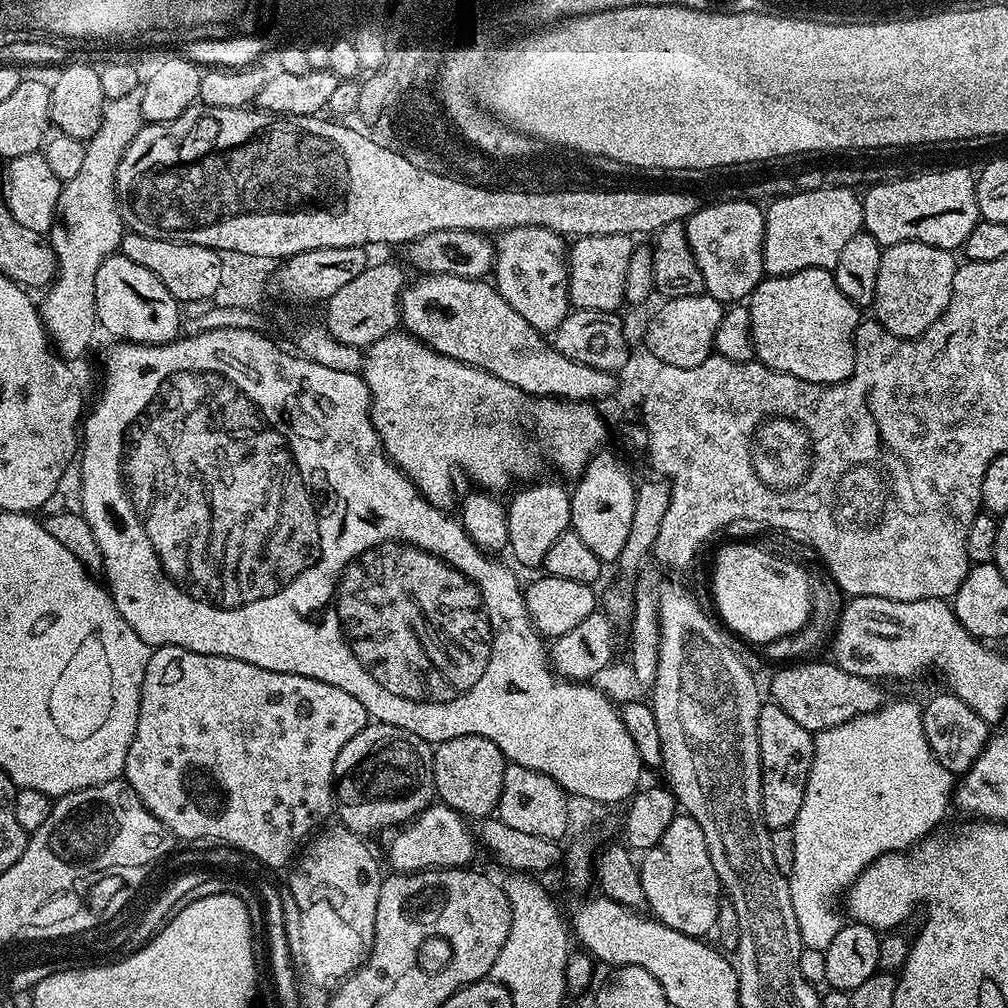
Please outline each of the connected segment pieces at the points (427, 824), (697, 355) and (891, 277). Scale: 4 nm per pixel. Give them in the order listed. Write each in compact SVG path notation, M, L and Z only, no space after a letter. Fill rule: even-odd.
M436 802L419 812L413 820L399 829L400 834L388 846L391 871L424 872L427 868L463 868L471 865L474 832L468 829L469 821L452 808Z
M707 294L703 296L687 296L686 298L673 296L665 299L663 303L664 305L649 318L648 329L644 332L644 344L648 347L649 354L660 364L682 366L683 368L699 366L702 362L706 362L706 358L713 355L714 334L718 330L718 322L722 322L725 305Z
M903 240L881 251L878 286L874 301L874 319L890 334L903 340L915 340L946 310L958 267L947 248L935 248L922 242Z

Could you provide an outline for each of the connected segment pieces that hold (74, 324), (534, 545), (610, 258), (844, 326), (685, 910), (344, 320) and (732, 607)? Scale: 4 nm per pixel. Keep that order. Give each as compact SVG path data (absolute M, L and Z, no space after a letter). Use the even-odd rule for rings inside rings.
M140 92L107 101L102 124L96 135L86 144L86 157L75 178L65 181L57 204L58 221L48 234L55 250L57 277L45 291L40 309L49 339L57 353L74 362L88 348L94 332L98 330L97 302L94 298L94 281L98 267L106 257L119 251L126 225L120 215L119 196L116 190L117 166L138 130L145 126Z
M540 483L521 487L524 489L506 504L510 553L518 563L537 569L543 565L546 554L550 554L550 546L554 546L554 542L558 542L558 538L569 531L572 522L572 497L569 489L564 489L560 484Z
M622 234L581 236L571 241L568 257L568 298L573 309L616 312L624 304L626 270L634 244Z
M807 268L806 270L798 270L791 272L785 276L768 276L760 281L760 284L752 292L746 301L746 307L750 314L750 326L752 327L752 337L756 343L755 359L763 364L765 368L772 369L773 372L783 374L788 378L797 380L805 380L811 384L841 384L845 378L854 370L854 358L856 357L856 328L860 325L862 319L861 309L854 302L850 302L850 298L846 298L846 294L842 294L842 290L838 290L838 282L835 275L827 268Z
M677 814L666 826L666 834L641 856L644 857L638 860L640 881L645 905L652 907L651 915L687 936L707 937L707 932L716 928L722 889L714 862L710 862L710 850L706 850L702 826L687 814Z
M373 263L358 278L346 282L346 286L340 287L326 302L328 308L322 317L329 336L338 342L346 342L348 346L354 346L361 350L368 345L378 342L378 338L388 336L397 331L402 320L400 311L400 294L406 287L404 272L396 264Z
M724 544L717 550L716 565L712 568L712 596L723 627L753 646L793 636L812 614L809 573L756 544Z

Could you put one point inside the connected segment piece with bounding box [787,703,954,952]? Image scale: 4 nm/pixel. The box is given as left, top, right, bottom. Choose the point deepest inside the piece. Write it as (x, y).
(875, 786)

